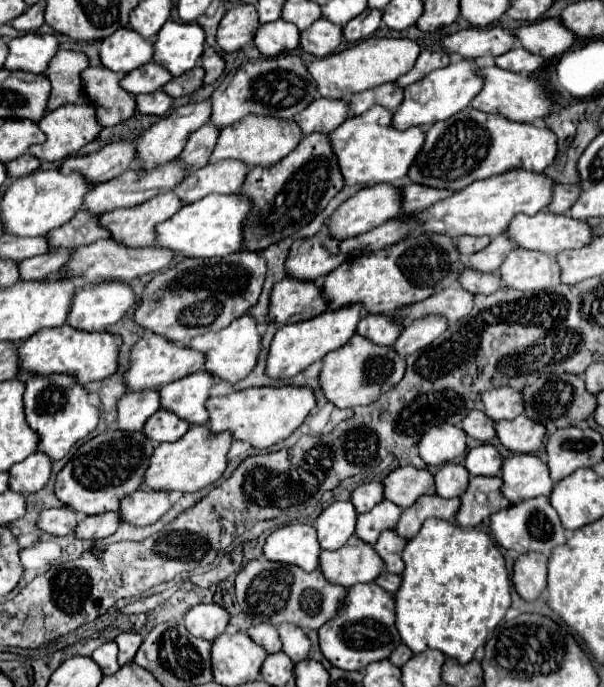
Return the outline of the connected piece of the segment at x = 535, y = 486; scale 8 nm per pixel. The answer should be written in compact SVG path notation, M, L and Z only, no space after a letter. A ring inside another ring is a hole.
M513 455L505 459L501 479L501 491L511 503L521 503L539 495L551 495L553 489L547 463L539 455Z

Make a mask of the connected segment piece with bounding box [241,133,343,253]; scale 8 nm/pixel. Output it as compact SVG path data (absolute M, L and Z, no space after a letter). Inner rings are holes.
M313 133L303 137L299 145L269 169L253 167L247 171L241 195L251 201L249 217L243 225L243 251L263 251L265 247L291 237L301 227L311 223L327 203L343 189L343 177L337 159L325 135Z

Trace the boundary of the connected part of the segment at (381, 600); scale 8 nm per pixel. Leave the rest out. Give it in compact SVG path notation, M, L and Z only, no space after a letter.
M377 583L353 585L337 615L319 629L319 645L331 665L345 671L359 671L369 663L387 659L389 653L401 645L401 637L395 627L393 595L385 593Z

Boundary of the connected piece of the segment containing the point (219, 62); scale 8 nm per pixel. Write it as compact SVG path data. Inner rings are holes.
M205 47L201 63L203 63L203 69L205 69L205 85L215 83L221 77L221 73L225 71L225 61L213 47Z

